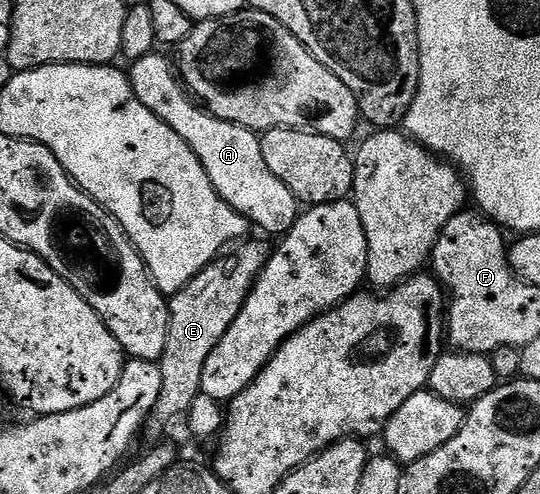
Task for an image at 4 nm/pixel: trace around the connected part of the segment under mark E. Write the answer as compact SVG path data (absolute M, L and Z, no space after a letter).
M240 241L234 248L220 254L197 276L193 276L193 280L189 280L181 292L170 295L169 332L165 340L165 352L158 360L161 396L157 398L145 427L145 434L155 438L151 440L162 439L163 429L170 422L178 418L180 421L186 416L193 408L193 400L203 393L201 376L205 373L205 360L209 360L209 352L221 344L221 336L229 332L229 324L237 320L237 312L241 312L269 257L269 246L251 241Z

